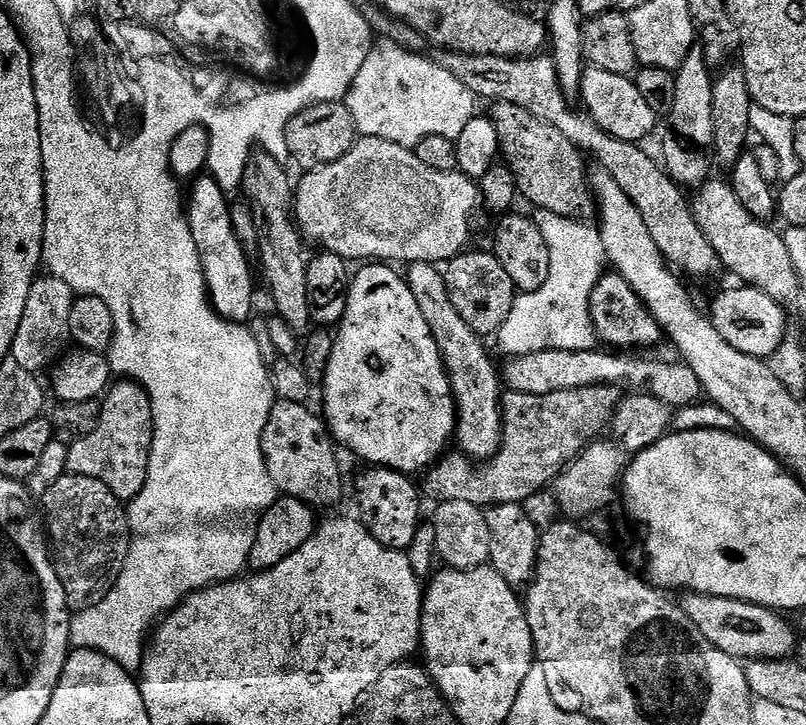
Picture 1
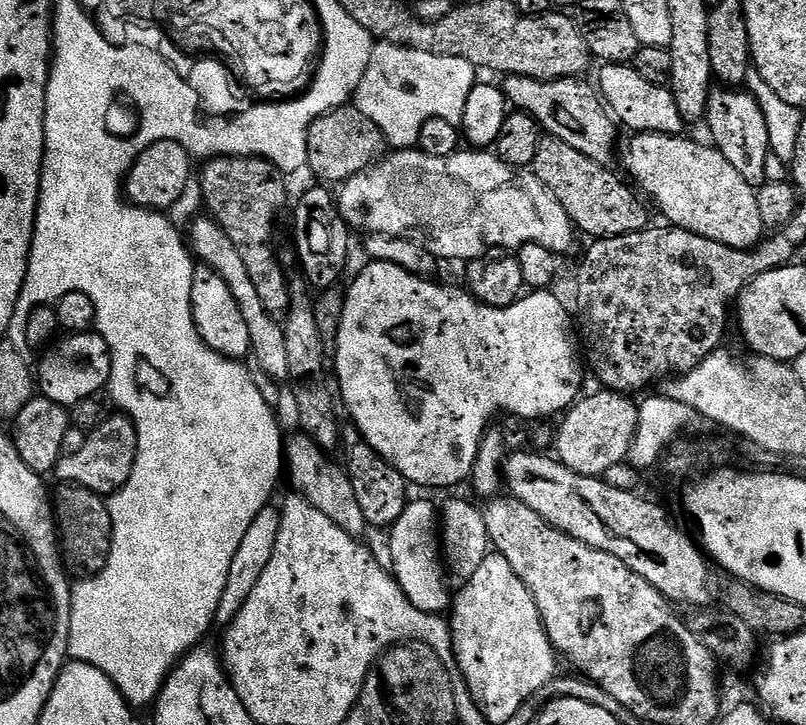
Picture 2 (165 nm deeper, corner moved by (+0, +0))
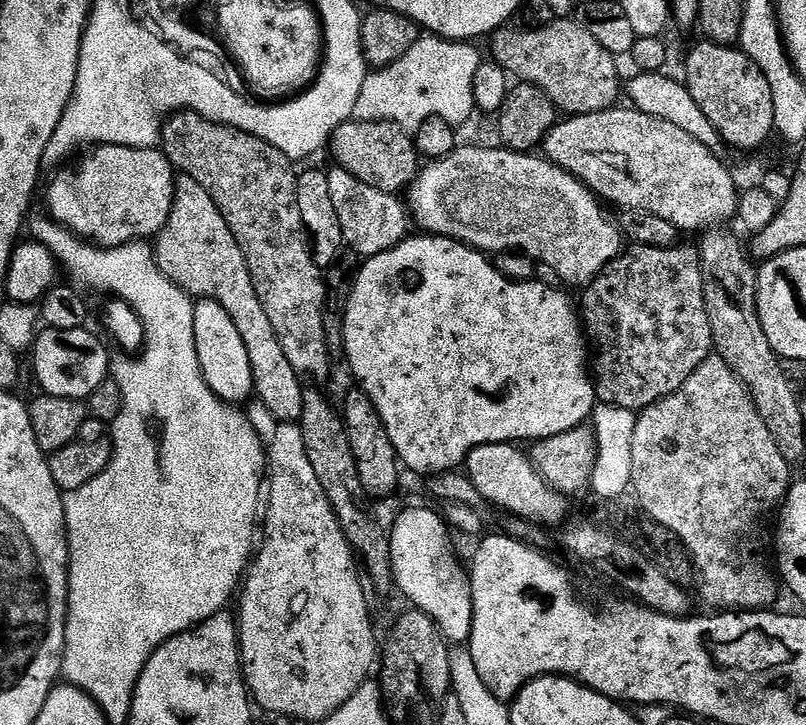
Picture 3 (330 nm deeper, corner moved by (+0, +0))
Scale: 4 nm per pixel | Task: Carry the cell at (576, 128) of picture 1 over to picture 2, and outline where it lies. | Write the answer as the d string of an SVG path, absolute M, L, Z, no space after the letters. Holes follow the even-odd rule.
M505 76L502 87L509 105L535 118L547 135L557 136L562 142L574 146L574 150L586 154L586 158L603 161L616 144L618 124L599 91L586 81L584 78L535 80L525 76Z

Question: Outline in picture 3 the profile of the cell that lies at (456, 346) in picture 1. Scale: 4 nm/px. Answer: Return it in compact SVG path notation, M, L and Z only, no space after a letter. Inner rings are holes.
M344 168L333 169L328 172L330 199L334 201L338 222L342 222L345 245L357 256L367 258L401 244L410 232L410 212L405 201L399 195L366 186L366 182L354 178L354 174Z

